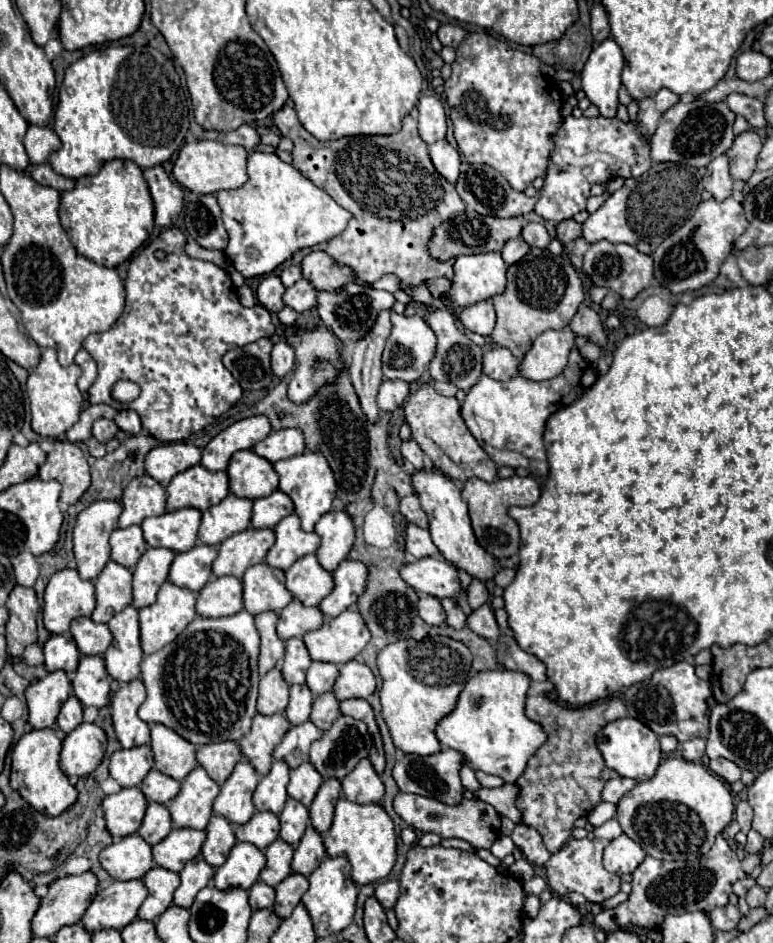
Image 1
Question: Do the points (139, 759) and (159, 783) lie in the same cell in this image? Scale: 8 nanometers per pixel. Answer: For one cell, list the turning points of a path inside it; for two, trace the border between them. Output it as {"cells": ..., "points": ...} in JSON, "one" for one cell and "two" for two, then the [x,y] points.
{"cells":"two","points":[[140,787],[141,782],[143,782],[143,780],[145,779],[145,776],[154,767]]}

